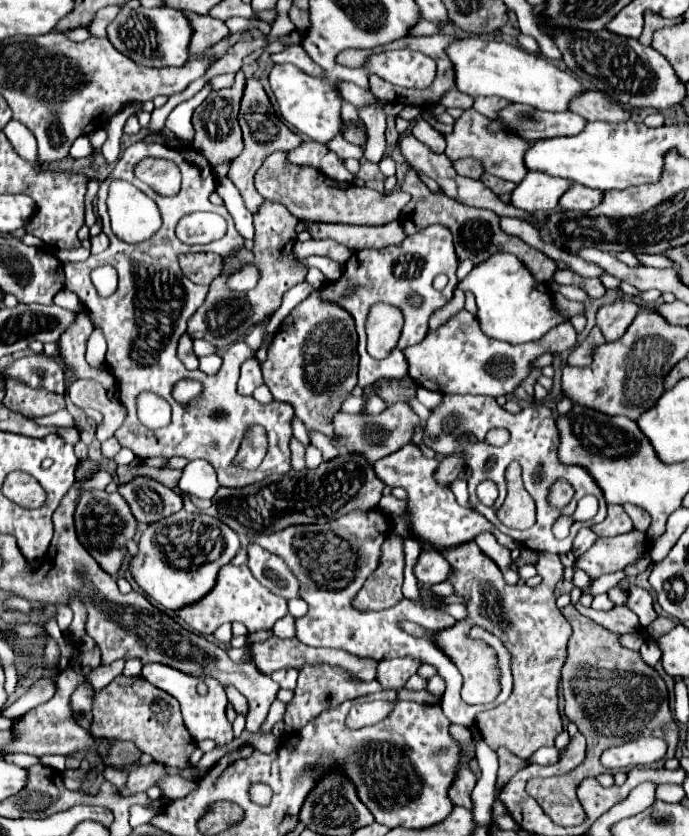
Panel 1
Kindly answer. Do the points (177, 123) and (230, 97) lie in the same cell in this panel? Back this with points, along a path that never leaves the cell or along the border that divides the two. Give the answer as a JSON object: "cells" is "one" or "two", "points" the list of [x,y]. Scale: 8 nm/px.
{"cells":"two","points":[[193,140],[195,131],[192,125],[192,115],[196,107],[201,105],[213,90]]}

